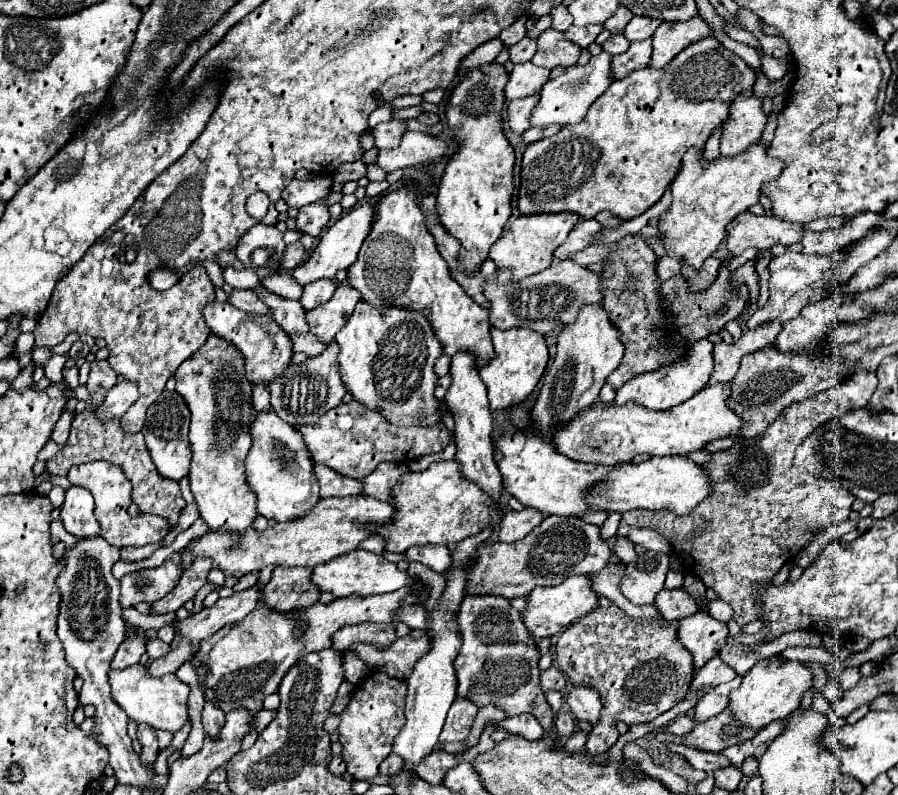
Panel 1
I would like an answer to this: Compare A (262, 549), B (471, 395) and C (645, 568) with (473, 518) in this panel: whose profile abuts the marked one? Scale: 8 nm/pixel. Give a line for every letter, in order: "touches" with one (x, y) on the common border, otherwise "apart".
A: touches (381, 523)
B: touches (475, 483)
C: apart

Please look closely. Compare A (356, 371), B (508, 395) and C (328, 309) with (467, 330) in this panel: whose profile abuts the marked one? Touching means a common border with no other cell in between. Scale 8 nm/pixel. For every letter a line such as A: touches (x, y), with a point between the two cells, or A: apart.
A: touches (409, 310)
B: touches (492, 347)
C: touches (354, 289)

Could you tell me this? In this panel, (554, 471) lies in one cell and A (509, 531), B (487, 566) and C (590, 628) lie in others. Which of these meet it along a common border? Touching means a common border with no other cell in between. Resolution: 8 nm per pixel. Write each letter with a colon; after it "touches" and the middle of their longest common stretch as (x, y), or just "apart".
A: touches (536, 509)
B: touches (562, 515)
C: apart

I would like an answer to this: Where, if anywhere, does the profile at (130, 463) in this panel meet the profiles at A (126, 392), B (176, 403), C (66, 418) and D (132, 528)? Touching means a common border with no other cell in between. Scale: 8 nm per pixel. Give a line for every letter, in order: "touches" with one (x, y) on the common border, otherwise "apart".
A: touches (104, 419)
B: touches (153, 463)
C: touches (69, 429)
D: touches (110, 463)

